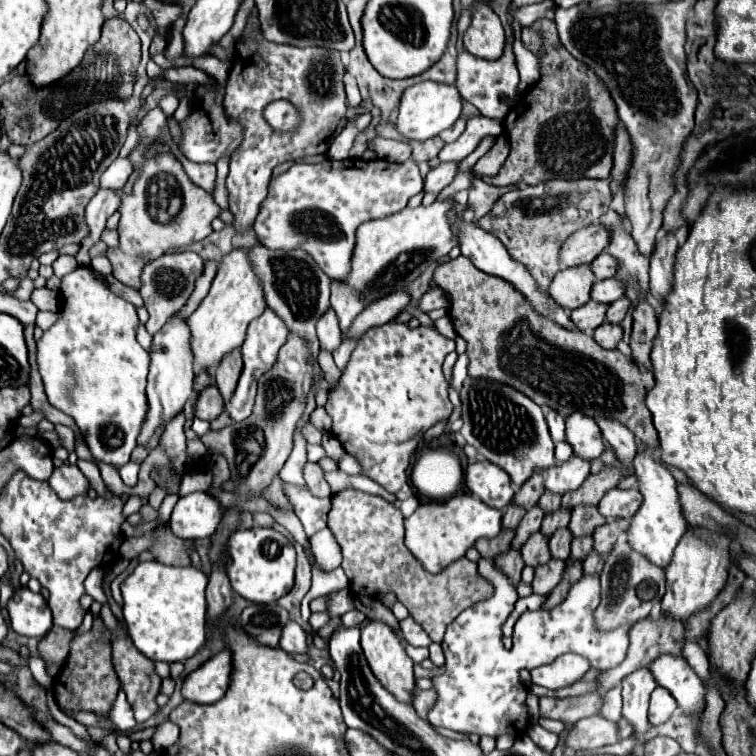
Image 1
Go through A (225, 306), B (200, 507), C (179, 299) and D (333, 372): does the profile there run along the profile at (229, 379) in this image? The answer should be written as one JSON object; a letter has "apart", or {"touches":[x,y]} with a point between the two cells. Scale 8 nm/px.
{"A":{"touches":[223,358]},"B":"apart","C":"apart","D":"apart"}

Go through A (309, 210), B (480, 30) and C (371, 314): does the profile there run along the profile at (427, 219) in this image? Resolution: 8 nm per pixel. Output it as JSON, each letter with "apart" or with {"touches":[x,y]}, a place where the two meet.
{"A":{"touches":[355,232]},"B":"apart","C":{"touches":[385,296]}}

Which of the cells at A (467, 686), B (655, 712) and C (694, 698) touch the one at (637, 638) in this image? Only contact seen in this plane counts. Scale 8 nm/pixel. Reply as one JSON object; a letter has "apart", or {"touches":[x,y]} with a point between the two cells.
{"A":{"touches":[625,654]},"B":"apart","C":{"touches":[665,654]}}

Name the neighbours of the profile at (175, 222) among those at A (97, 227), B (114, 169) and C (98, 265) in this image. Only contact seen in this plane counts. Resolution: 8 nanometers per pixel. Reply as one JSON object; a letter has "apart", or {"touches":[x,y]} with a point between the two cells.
{"A":{"touches":[119,199]},"B":{"touches":[130,162]},"C":{"touches":[111,264]}}

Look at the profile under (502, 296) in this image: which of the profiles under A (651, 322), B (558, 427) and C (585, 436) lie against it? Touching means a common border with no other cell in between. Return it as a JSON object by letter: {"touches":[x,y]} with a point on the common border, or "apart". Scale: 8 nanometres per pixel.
{"A":{"touches":[639,364]},"B":{"touches":[556,412]},"C":{"touches":[583,415]}}

